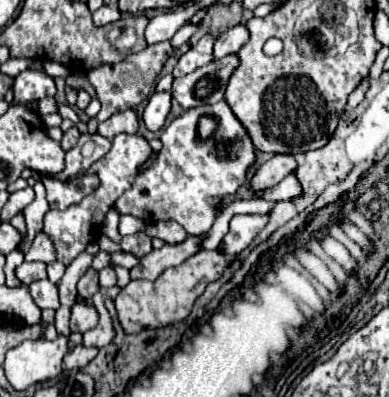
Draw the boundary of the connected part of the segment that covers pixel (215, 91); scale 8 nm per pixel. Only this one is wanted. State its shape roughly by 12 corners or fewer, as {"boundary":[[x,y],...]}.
{"boundary":[[227,55],[173,81],[173,97],[185,107],[213,105],[237,69]]}

